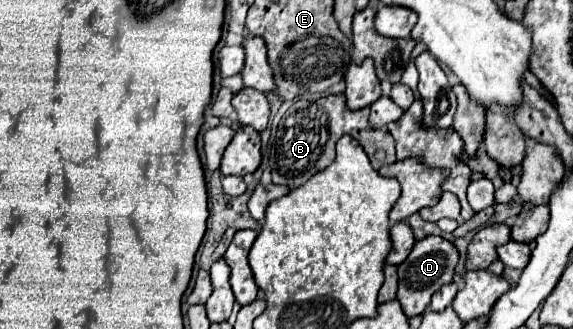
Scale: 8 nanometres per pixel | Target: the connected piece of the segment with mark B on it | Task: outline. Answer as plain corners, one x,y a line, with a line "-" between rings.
340,93
340,95
326,95
326,97
320,97
320,99
314,99
314,101
308,101
308,99
298,99
294,101
288,111
282,115
280,123
278,123
278,129
276,129
276,135
274,135
274,141
272,141
272,157
270,157
270,169
272,169
272,183
280,183
280,185
288,185
288,187
300,187
304,185
314,173
326,169
332,161
334,161
334,147
336,147
336,141
344,135
344,133
350,133
362,147
364,151
370,155
370,161
376,169
380,169
384,163
394,163
396,161
396,147
394,147
394,137
388,135
386,129
374,129
370,127
368,123
368,115
370,115
370,109
362,109
362,111
350,111
346,107
346,97

